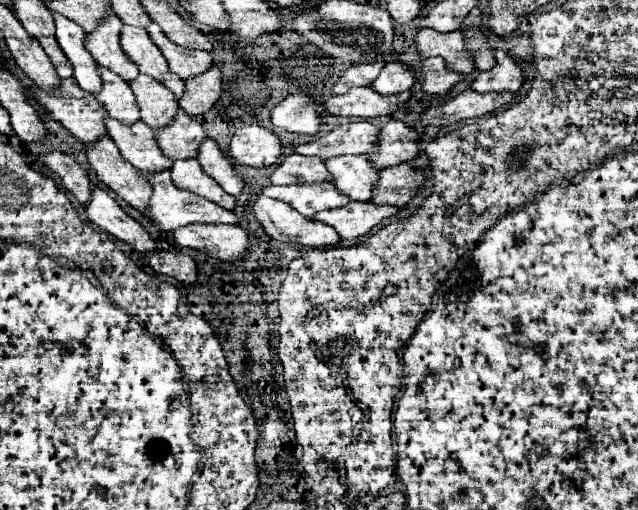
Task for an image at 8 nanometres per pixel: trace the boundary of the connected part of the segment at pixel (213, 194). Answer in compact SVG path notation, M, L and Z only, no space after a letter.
M195 158L191 160L173 160L171 164L173 184L181 190L195 192L227 210L235 208L235 196L229 196L211 176L207 176Z

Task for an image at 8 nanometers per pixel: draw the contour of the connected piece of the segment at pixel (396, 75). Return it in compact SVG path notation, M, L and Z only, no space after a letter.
M389 62L383 66L383 72L369 84L369 88L373 88L383 96L391 96L409 90L413 82L415 82L415 74L407 66L399 62Z

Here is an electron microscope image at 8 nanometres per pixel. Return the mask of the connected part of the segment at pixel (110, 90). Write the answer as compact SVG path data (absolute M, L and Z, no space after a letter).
M97 66L97 72L103 80L103 88L97 94L99 104L107 110L111 118L121 120L123 124L133 124L139 120L139 108L135 102L135 96L127 82L123 82L115 72L109 68Z

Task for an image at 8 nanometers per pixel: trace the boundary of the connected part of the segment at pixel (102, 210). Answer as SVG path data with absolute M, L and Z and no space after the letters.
M93 186L91 200L85 206L89 222L93 222L103 232L113 234L115 238L131 244L139 252L153 252L157 250L155 242L147 234L147 230L125 214L125 210L99 186Z

